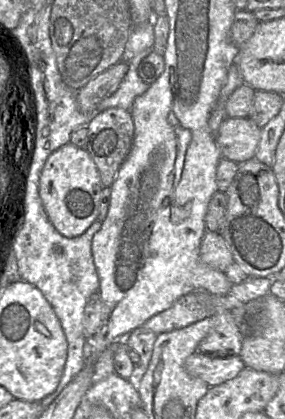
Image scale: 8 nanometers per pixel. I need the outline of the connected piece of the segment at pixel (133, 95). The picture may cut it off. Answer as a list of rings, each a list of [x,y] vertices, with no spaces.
[[[127,64],[129,69],[118,89],[111,96],[101,101],[95,112],[102,112],[108,108],[130,110],[134,100],[148,90],[150,85],[141,80],[138,71],[136,71],[136,66]]]

